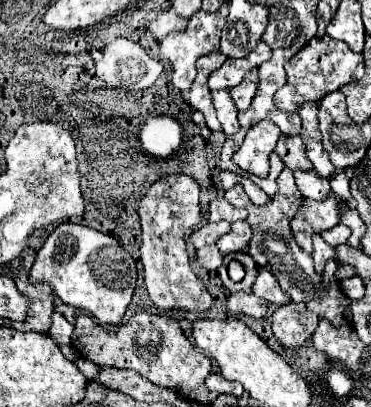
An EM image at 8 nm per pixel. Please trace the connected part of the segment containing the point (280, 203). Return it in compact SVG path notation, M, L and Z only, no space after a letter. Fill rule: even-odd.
M281 174L279 180L281 180L281 190L275 196L271 196L271 200L267 204L263 204L263 206L255 206L249 200L249 196L243 192L243 186L241 184L235 184L233 188L229 188L225 192L225 198L233 206L247 208L247 212L249 212L247 222L253 228L253 238L249 242L249 250L247 252L257 262L257 266L267 268L277 278L277 282L291 296L293 302L307 304L307 308L311 312L315 312L319 318L331 320L333 326L351 326L351 302L353 300L347 298L341 292L339 286L329 286L327 290L323 290L321 288L321 276L315 274L315 270L313 270L313 258L311 258L311 254L307 254L305 250L301 250L297 246L297 242L293 240L289 222L293 220L295 212L299 210L299 206L303 202L303 196L295 188L293 176L283 178L283 174Z

